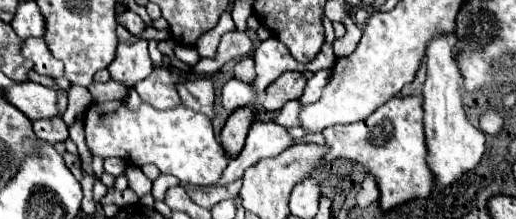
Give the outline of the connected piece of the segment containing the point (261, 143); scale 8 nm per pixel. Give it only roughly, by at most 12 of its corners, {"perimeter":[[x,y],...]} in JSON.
{"perimeter":[[276,123],[250,125],[246,147],[230,161],[216,185],[242,179],[244,169],[292,145]]}

